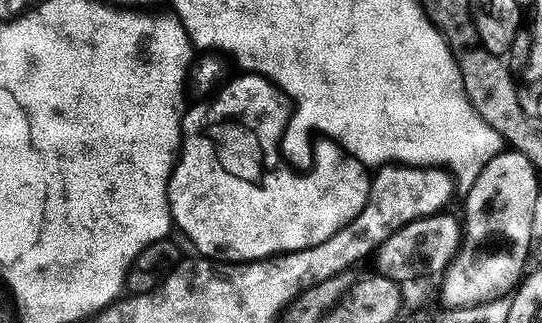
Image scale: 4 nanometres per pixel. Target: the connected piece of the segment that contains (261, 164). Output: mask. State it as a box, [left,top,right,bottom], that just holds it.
[167,72,371,264]

